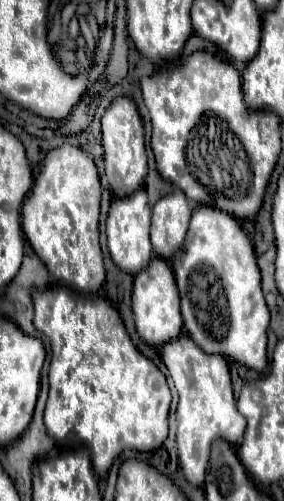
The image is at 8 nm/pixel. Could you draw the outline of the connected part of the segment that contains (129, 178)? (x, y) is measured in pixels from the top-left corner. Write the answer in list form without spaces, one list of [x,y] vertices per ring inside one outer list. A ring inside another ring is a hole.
[[[128,96],[116,98],[102,116],[102,146],[106,160],[106,176],[112,192],[118,198],[130,196],[136,192],[146,178],[146,146],[144,146],[144,128],[136,104]]]

